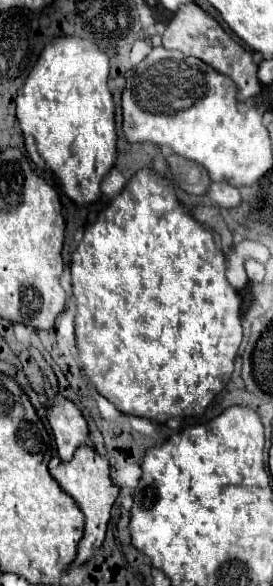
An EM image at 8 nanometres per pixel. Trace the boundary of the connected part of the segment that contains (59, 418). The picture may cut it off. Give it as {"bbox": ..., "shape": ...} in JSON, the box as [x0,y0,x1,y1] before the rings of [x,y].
{"bbox":[46,400,88,460],"shape":[[[64,400],[62,404],[50,404],[46,408],[56,448],[62,460],[70,460],[80,444],[88,442],[88,426],[82,412],[74,402]]]}

